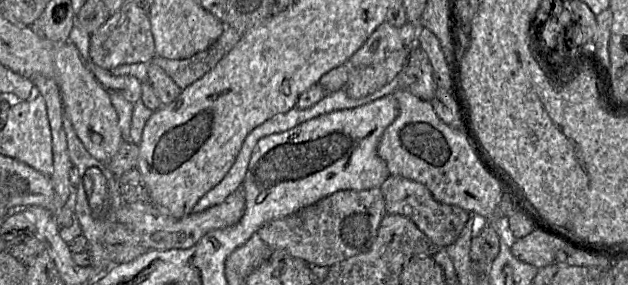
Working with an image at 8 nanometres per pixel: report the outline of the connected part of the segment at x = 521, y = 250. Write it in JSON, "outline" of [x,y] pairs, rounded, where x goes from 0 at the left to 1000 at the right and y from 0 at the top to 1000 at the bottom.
{"outline":[[[850,804],[844,821],[820,839],[814,884],[825,912],[861,944],[885,919],[885,884],[896,856],[893,842]]]}

